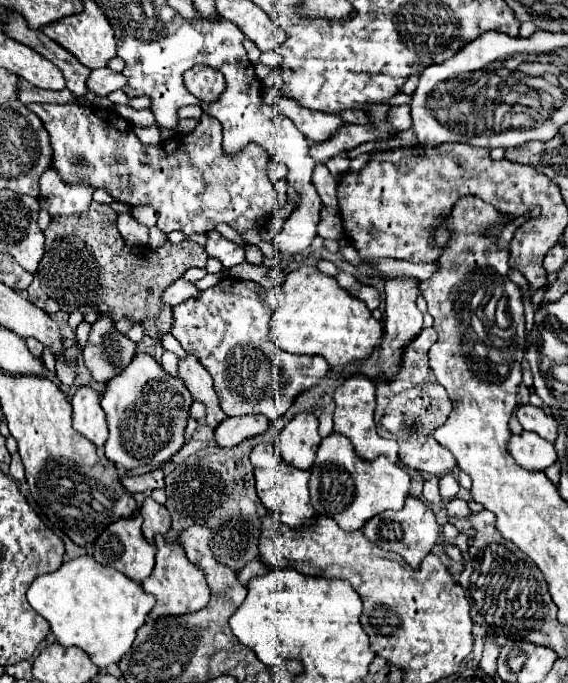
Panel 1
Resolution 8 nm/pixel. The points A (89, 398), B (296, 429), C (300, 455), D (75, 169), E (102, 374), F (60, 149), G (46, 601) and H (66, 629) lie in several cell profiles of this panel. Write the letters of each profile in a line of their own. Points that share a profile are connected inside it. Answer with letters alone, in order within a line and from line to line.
A
B C
D F
E
G H

